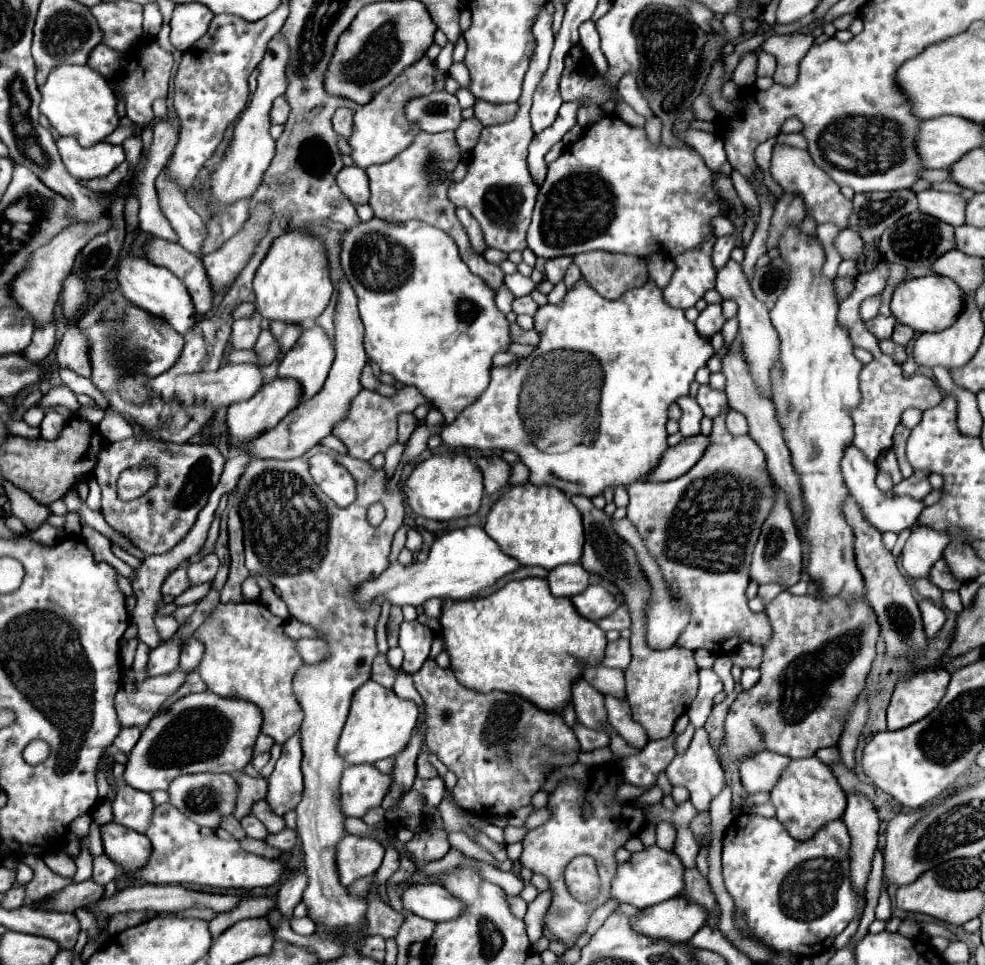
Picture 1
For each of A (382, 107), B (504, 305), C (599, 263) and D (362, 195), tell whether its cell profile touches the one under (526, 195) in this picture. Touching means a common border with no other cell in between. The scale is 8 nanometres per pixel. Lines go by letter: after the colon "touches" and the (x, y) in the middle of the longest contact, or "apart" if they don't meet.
A: apart
B: apart
C: apart
D: apart

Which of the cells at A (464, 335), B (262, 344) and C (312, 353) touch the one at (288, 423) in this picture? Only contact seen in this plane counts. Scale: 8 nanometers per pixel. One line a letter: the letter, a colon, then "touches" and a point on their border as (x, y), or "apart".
A: touches (359, 316)
B: apart
C: touches (326, 376)

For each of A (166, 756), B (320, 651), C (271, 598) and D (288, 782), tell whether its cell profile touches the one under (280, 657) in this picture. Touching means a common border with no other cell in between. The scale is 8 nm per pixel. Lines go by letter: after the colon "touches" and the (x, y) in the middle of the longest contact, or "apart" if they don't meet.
A: touches (243, 700)
B: touches (299, 653)
C: touches (271, 611)
D: touches (290, 736)

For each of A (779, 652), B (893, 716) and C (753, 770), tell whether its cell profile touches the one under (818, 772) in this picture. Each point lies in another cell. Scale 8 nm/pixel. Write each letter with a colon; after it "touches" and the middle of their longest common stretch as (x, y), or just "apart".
A: touches (802, 758)
B: apart
C: touches (780, 775)

